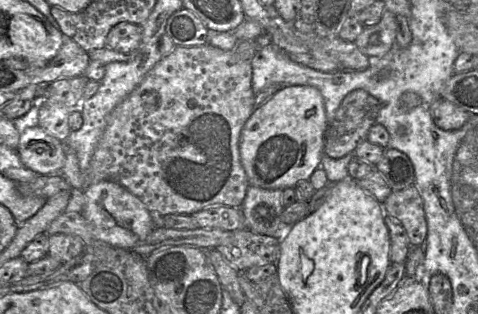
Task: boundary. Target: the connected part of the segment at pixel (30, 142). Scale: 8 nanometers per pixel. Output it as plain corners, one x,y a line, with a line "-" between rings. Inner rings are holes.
40,126
20,134
16,151
21,162
40,175
60,173
65,163
65,144

